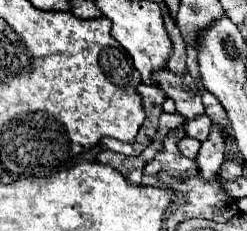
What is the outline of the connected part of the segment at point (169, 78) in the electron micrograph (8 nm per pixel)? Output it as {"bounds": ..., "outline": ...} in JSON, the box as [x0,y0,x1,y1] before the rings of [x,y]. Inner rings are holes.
{"bounds":[156,70,204,120],"outline":[[[164,70],[164,74],[160,74],[156,82],[160,82],[160,88],[166,92],[166,96],[176,102],[176,112],[186,120],[196,120],[204,114],[200,90],[188,72],[184,72],[184,76],[180,78],[170,70]]]}

